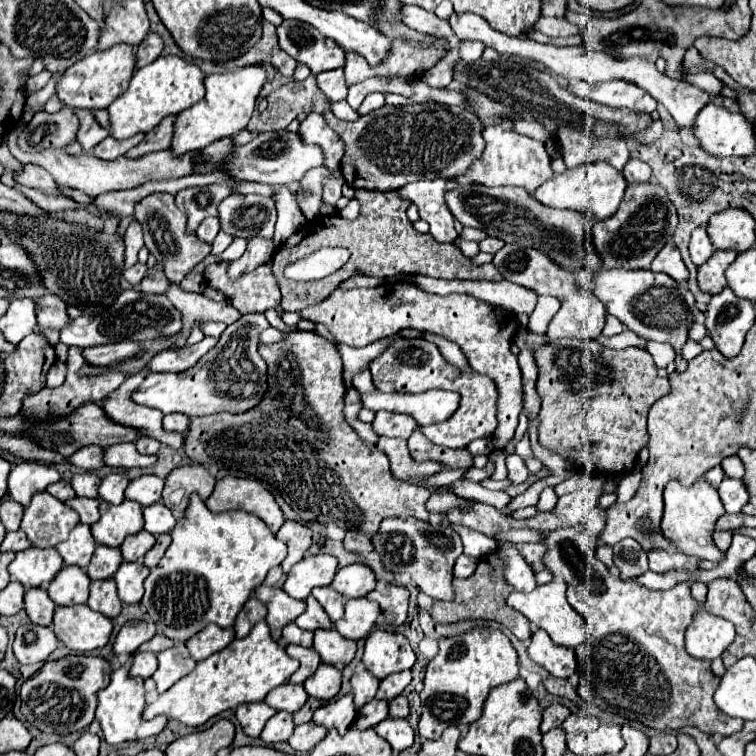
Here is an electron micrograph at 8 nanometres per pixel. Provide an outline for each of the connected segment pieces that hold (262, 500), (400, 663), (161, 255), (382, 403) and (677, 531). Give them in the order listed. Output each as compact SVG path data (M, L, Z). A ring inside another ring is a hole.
M231 475L219 479L215 491L205 501L205 505L217 513L231 509L243 509L247 513L253 513L263 519L273 533L285 521L275 497L255 479L241 479Z
M373 631L365 641L363 665L377 679L385 679L391 673L411 669L415 653L405 635L389 631Z
M153 193L153 195L147 195L145 199L141 199L135 205L135 219L143 225L145 247L155 255L155 259L159 259L163 263L165 275L173 283L181 283L181 279L199 261L203 261L211 251L209 243L203 243L199 237L185 233L187 217L185 217L183 211L177 209L175 197L171 193Z
M431 389L427 393L375 393L361 397L363 407L379 411L387 409L391 413L411 415L417 425L433 425L447 421L459 409L459 393Z
M703 477L697 479L691 487L685 487L677 479L673 479L671 483L667 483L663 497L665 497L665 515L661 521L663 535L669 537L671 541L675 541L675 545L681 553L697 555L697 557L709 559L709 561L721 561L723 553L717 549L717 545L713 541L715 521L721 515L725 515L723 503L719 499L719 491Z

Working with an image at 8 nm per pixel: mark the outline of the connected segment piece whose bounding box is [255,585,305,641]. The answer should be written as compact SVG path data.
M261 585L255 591L255 597L267 607L267 625L271 627L271 635L275 641L281 639L281 629L305 611L305 601L297 601L283 589L275 589L269 585Z

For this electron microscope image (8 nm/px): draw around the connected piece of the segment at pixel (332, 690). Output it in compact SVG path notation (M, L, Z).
M321 663L317 671L303 683L303 687L309 697L329 701L341 691L341 671Z

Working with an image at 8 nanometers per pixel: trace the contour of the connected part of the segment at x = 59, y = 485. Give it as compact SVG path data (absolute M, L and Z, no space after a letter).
M57 481L57 483L49 485L49 487L47 487L47 491L49 491L51 495L55 495L57 499L61 499L61 501L67 501L67 499L75 497L73 487L71 487L69 483L65 483L65 481Z

